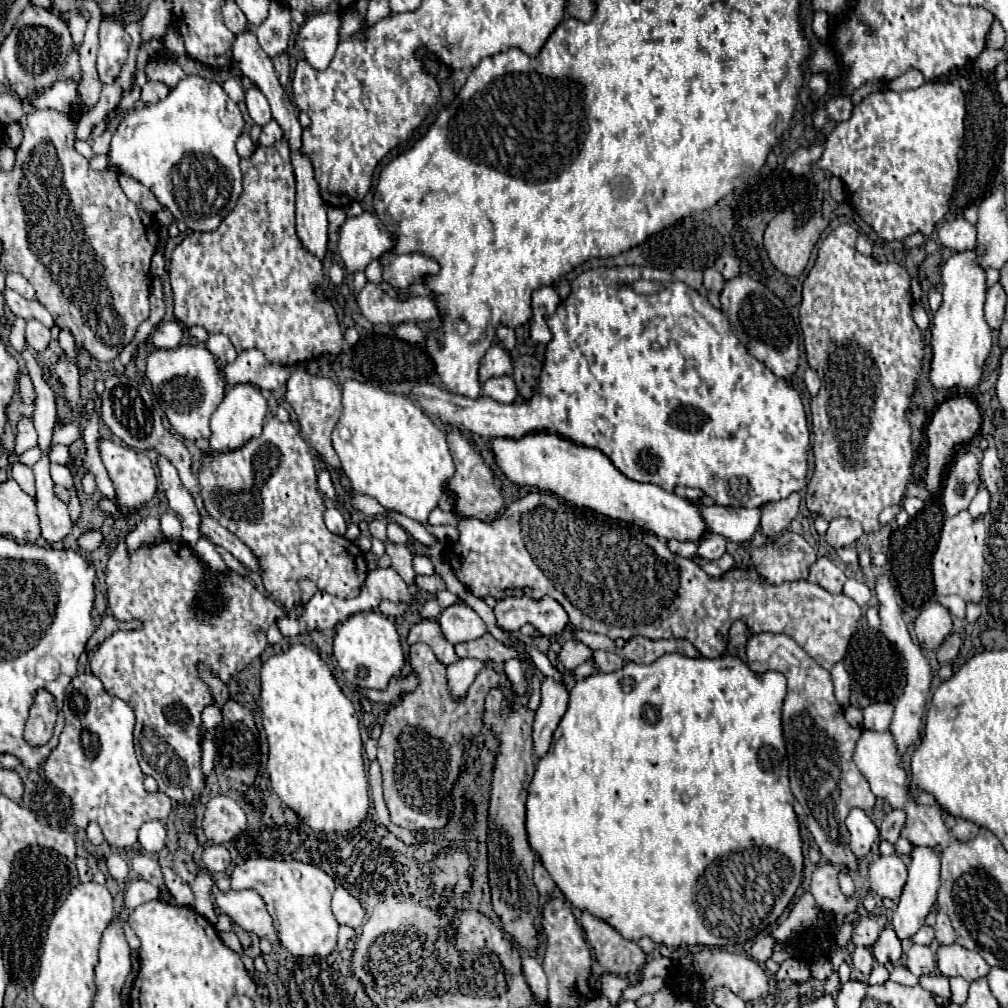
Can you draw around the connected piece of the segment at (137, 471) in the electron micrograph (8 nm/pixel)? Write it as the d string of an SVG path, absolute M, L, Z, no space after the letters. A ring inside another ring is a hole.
M99 439L99 453L101 453L103 465L105 465L109 477L113 481L113 485L115 485L115 491L117 491L117 501L109 499L109 497L101 497L99 499L99 509L105 511L105 513L109 513L109 515L113 515L113 517L127 519L131 513L141 511L143 505L155 497L157 475L155 475L153 463L147 459L145 453L135 451L131 447L117 445L111 439Z

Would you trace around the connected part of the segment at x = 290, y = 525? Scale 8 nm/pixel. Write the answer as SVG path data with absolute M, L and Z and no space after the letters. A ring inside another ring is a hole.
M273 417L263 425L261 437L251 439L247 445L243 445L243 449L223 455L203 455L203 467L197 475L207 511L211 517L215 517L215 521L219 521L219 525L229 529L253 551L253 555L259 559L265 589L287 611L301 609L301 579L309 579L317 585L319 591L341 599L353 599L359 595L361 585L367 577L365 553L355 543L327 529L323 521L325 499L317 487L317 473L313 467L311 451L291 421L281 423L277 417Z

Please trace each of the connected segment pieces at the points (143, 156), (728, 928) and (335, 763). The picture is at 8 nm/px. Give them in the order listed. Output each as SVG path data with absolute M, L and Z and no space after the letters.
M187 77L163 101L123 117L111 139L107 167L149 187L191 231L211 231L235 207L243 191L235 151L241 129L241 111L219 83Z
M667 653L651 665L625 663L613 673L593 673L571 689L569 709L559 723L557 743L539 759L533 781L527 789L527 837L543 867L567 901L609 923L625 939L637 941L649 937L667 947L731 947L753 939L771 927L785 911L803 877L803 851L799 823L793 811L793 793L787 779L787 757L781 731L781 705L785 699L785 677L777 671L765 675L753 673L739 657L689 659L679 653Z
M293 645L265 661L261 713L269 741L267 771L279 799L317 833L347 833L359 827L369 811L359 719L313 649Z

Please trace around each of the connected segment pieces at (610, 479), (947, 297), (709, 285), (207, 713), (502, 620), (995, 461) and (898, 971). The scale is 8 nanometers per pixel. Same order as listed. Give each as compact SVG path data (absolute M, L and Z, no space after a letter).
M531 431L519 439L497 437L491 441L491 451L497 467L509 481L551 491L577 507L593 509L611 519L635 523L661 539L699 541L707 531L697 507L687 499L659 489L657 485L627 479L603 451L573 443L559 433Z
M961 251L947 257L941 267L943 277L943 305L935 313L931 329L933 361L929 379L937 389L975 387L983 373L983 363L991 351L991 327L983 315L987 295L985 269L977 263L977 251Z
M705 269L705 275L703 275L703 287L707 291L713 291L713 293L721 293L725 285L725 279L723 275L717 271L717 269Z
M215 705L207 706L201 713L201 724L199 727L200 740L204 739L204 729L211 726L220 726L222 721L221 710Z
M507 597L499 601L493 611L497 625L507 633L515 633L525 623L531 623L543 635L557 635L569 623L565 609L553 597Z
M991 445L985 453L983 453L983 461L981 461L981 481L985 483L985 487L989 489L991 495L997 493L997 479L1001 475L1001 461L997 457L995 447Z
M895 967L891 971L891 981L901 983L901 985L917 985L919 983L919 979L907 967Z

